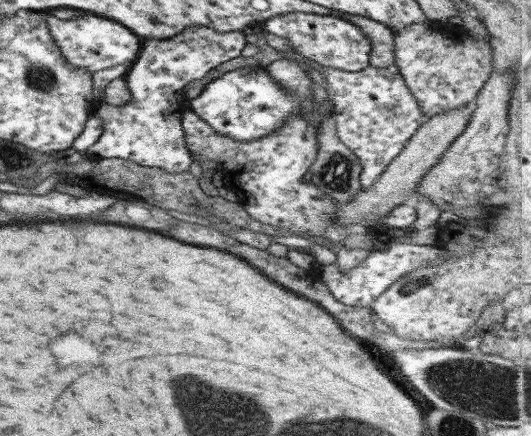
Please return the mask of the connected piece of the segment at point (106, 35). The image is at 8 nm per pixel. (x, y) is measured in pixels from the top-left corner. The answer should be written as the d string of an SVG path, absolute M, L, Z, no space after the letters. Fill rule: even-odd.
M43 16L48 22L50 34L66 59L72 66L87 69L90 73L96 73L106 68L114 68L118 64L126 64L132 58L136 58L140 50L140 40L131 30L124 28L123 24L98 18L98 16L78 16L78 18L54 18Z

